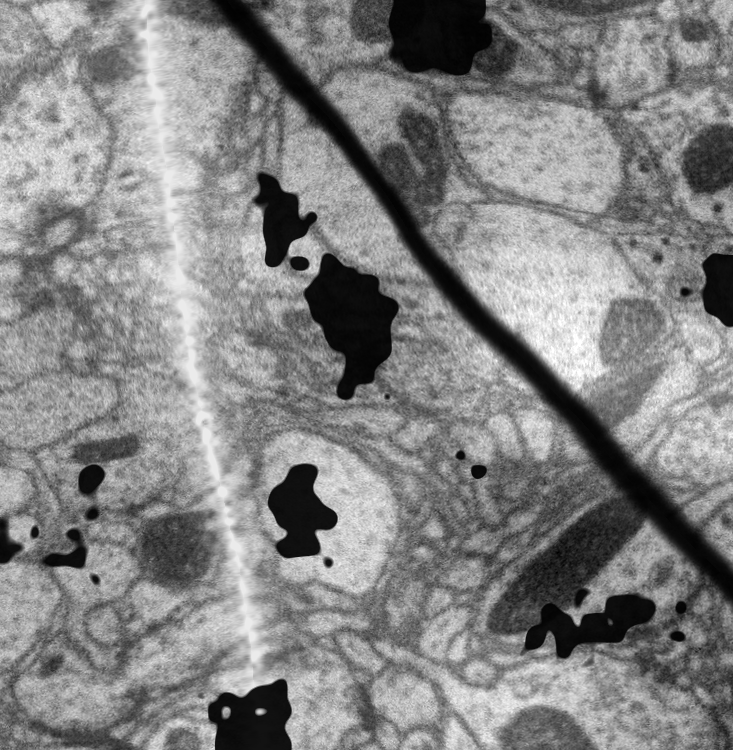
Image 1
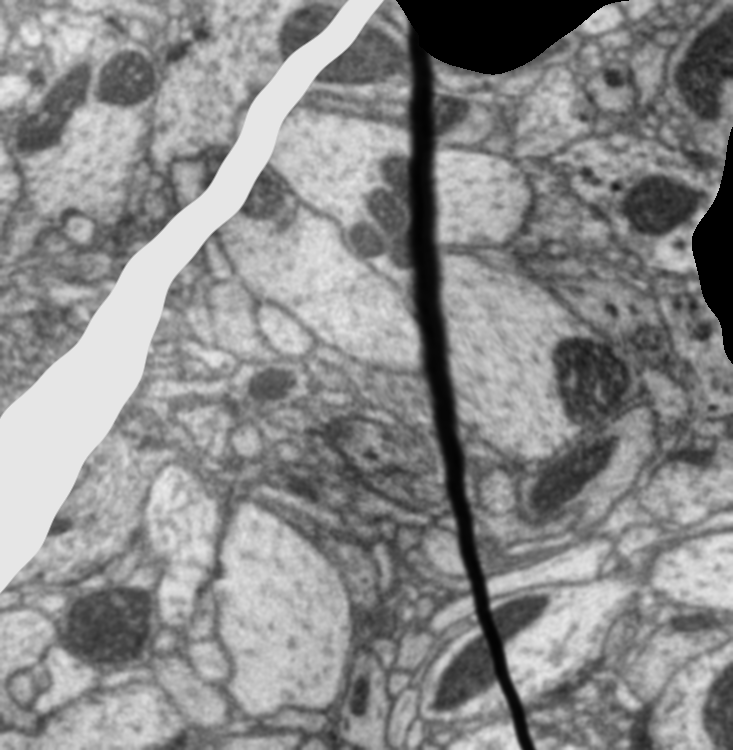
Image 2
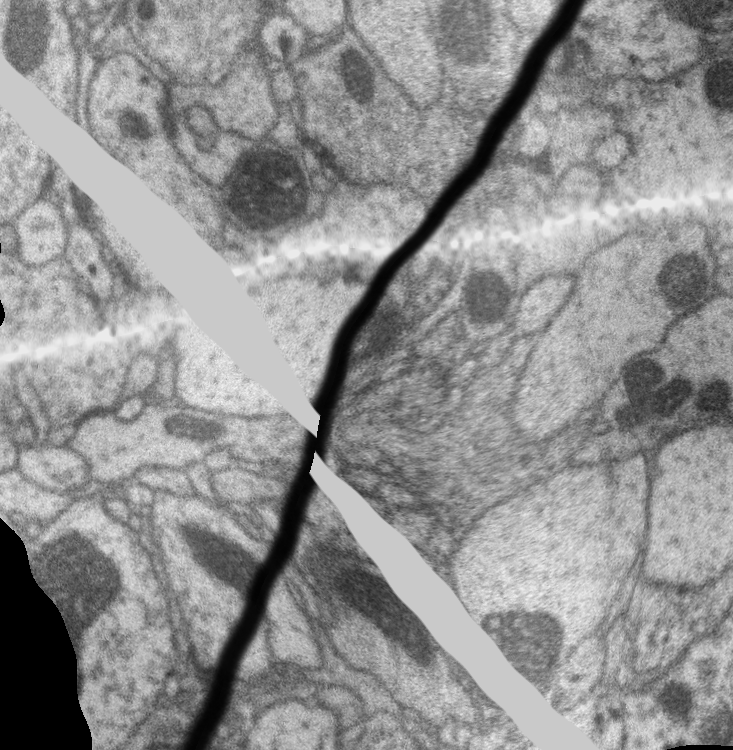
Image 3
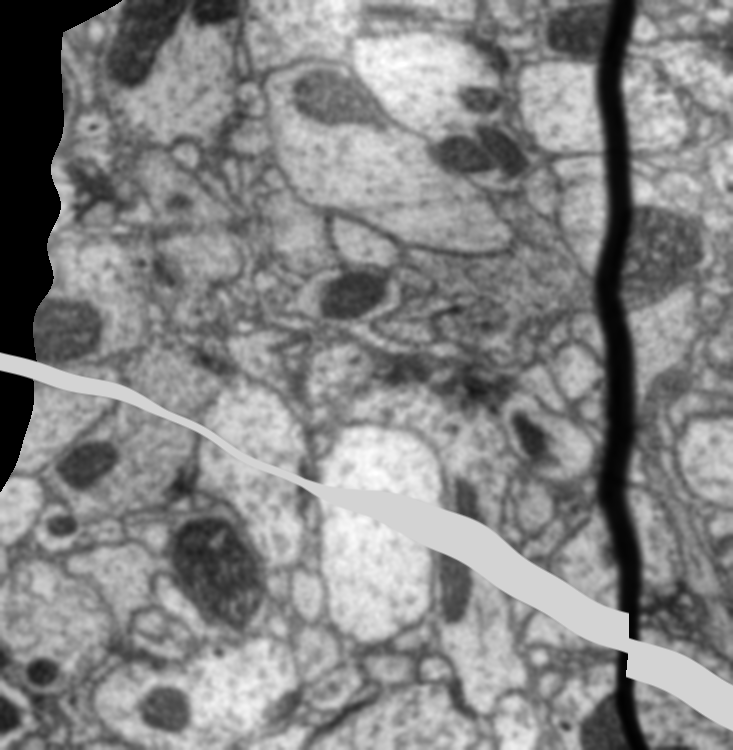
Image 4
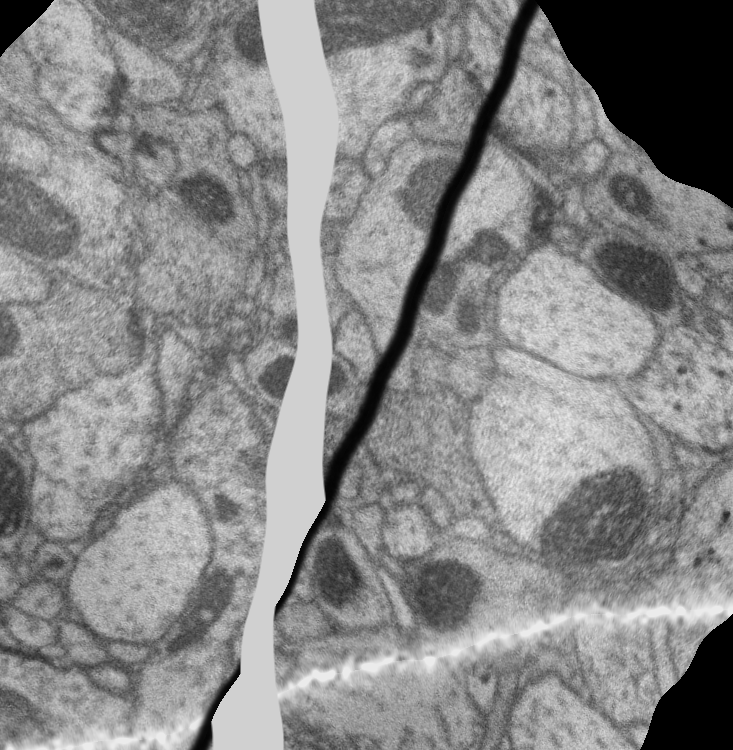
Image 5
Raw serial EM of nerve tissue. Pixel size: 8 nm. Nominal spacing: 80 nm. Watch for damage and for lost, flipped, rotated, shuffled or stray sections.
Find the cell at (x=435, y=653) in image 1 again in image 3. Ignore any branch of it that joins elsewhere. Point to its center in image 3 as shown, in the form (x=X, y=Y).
(x=177, y=482)

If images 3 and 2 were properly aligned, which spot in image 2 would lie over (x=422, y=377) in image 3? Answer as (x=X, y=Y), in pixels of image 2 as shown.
(x=354, y=438)

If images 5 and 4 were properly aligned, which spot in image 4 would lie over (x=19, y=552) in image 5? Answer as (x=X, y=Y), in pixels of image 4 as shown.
(x=275, y=623)

